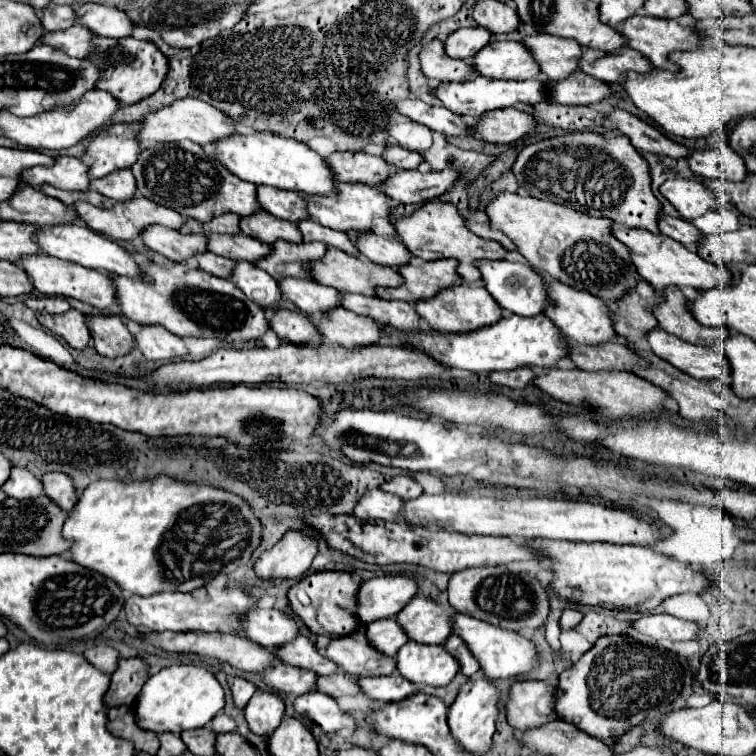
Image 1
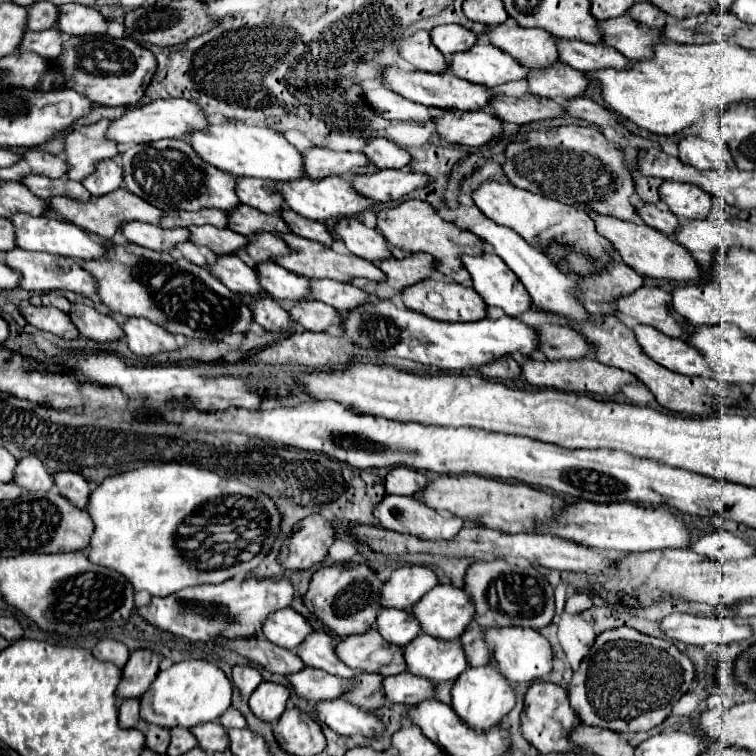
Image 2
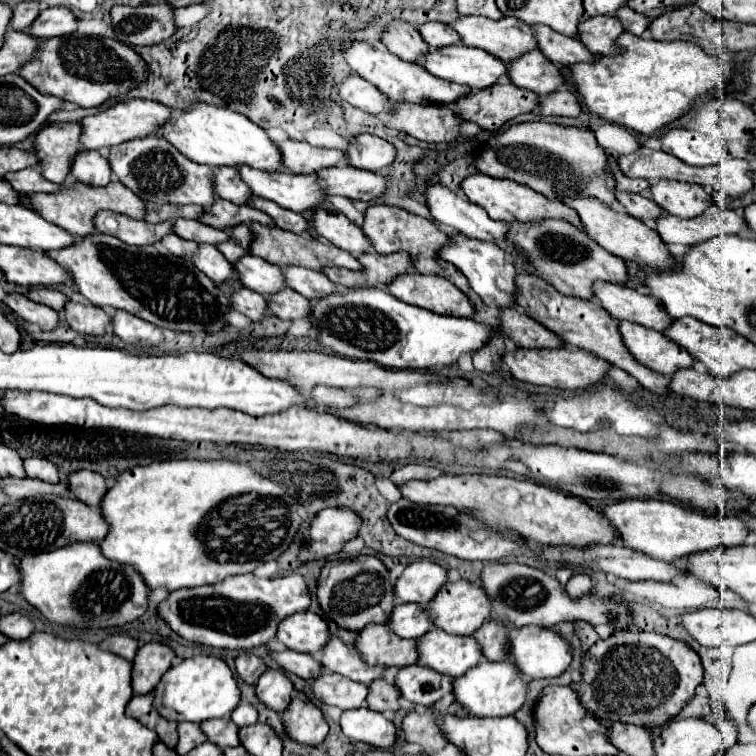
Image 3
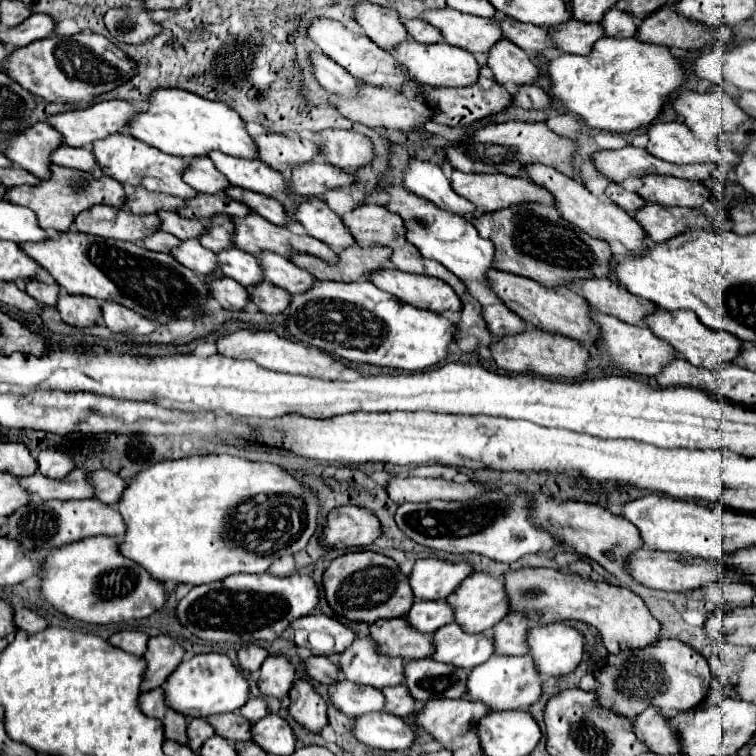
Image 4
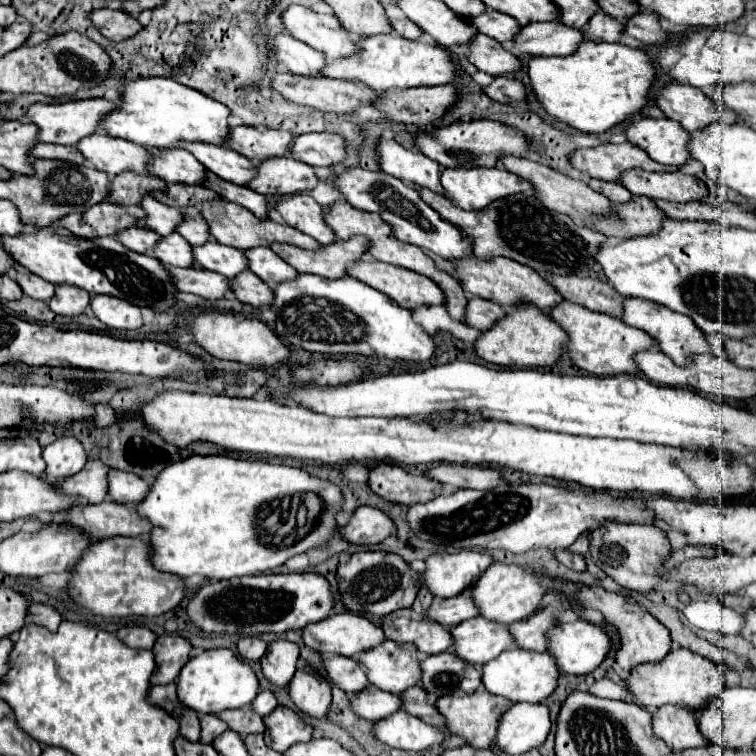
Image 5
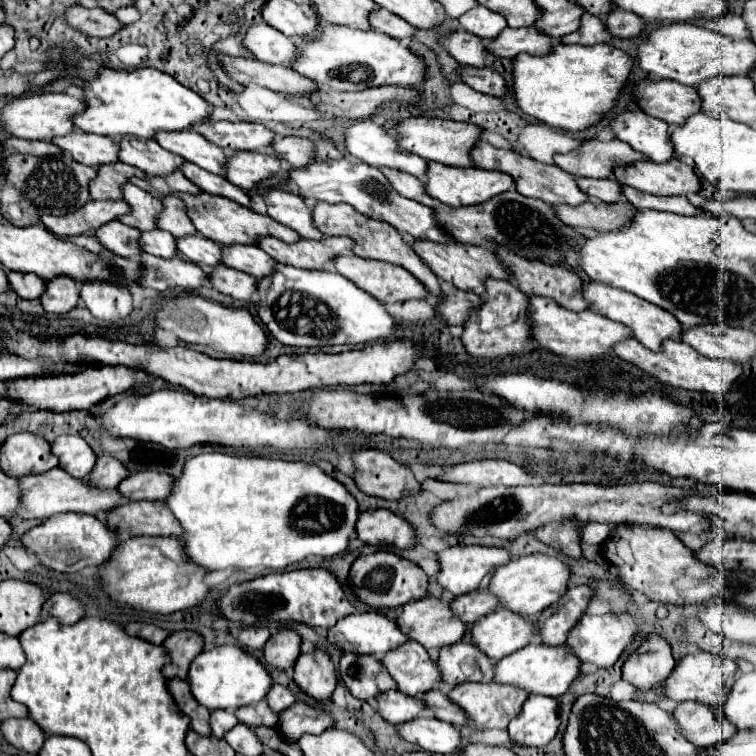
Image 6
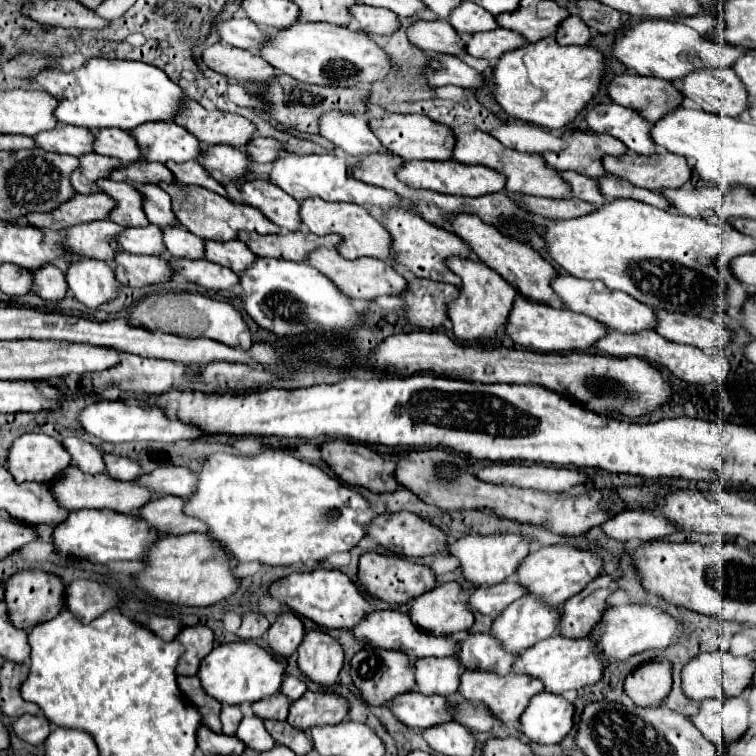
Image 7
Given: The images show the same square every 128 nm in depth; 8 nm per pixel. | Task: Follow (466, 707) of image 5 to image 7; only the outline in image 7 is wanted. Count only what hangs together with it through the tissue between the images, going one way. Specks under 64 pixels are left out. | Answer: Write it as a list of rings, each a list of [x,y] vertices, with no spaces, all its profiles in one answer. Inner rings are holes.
[[[464,670],[462,674],[462,682],[458,692],[466,698],[466,700],[474,700],[474,702],[482,702],[486,704],[492,714],[502,720],[502,722],[514,722],[522,716],[522,712],[526,710],[530,698],[534,694],[538,694],[540,690],[544,690],[542,680],[528,676],[528,674],[508,674],[508,676],[498,676],[496,672],[488,672],[488,670]]]

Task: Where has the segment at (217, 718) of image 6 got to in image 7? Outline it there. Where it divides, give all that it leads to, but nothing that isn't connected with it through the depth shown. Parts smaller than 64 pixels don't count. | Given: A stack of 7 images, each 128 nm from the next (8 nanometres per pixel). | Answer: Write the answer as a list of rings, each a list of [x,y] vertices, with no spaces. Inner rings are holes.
[[[234,704],[232,706],[224,706],[222,714],[220,714],[220,720],[222,720],[222,732],[224,734],[228,734],[228,736],[236,734],[236,728],[238,728],[238,724],[242,720],[240,706],[234,706]]]

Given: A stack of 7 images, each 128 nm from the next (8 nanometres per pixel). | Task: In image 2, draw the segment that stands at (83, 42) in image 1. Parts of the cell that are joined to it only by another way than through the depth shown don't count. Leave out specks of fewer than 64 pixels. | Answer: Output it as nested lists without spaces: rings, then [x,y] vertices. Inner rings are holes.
[[[54,28],[50,30],[42,30],[42,32],[24,32],[24,38],[16,50],[16,54],[24,54],[24,52],[36,52],[38,56],[46,58],[46,60],[54,60],[60,54],[60,44],[62,44],[64,36],[62,32],[56,32]]]

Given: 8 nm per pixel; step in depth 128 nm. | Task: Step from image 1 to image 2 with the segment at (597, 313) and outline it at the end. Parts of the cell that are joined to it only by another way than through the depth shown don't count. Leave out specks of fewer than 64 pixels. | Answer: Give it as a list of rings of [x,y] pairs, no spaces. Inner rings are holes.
[[[484,218],[482,222],[478,222],[478,226],[468,228],[468,232],[472,232],[474,236],[478,236],[480,240],[484,240],[486,244],[492,246],[494,254],[498,254],[510,266],[510,270],[522,280],[522,284],[526,286],[532,302],[538,308],[562,314],[568,320],[584,320],[584,318],[588,318],[588,312],[584,310],[584,306],[578,304],[578,300],[572,296],[572,280],[568,280],[568,276],[564,276],[540,250],[532,248],[520,234],[512,232],[512,228],[494,224],[490,218]]]

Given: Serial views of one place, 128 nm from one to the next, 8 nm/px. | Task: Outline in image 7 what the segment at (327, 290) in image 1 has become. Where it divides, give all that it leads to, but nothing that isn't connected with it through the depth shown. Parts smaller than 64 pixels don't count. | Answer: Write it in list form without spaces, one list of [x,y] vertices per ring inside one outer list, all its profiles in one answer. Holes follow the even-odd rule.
[[[180,224],[162,228],[164,246],[174,258],[204,258],[204,240],[182,228]]]

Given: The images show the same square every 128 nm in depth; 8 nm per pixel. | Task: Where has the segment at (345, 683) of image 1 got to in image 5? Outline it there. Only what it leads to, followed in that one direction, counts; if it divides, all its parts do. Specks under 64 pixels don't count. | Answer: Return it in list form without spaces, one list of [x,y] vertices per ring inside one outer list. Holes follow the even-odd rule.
[[[422,686],[410,688],[400,698],[404,702],[404,708],[402,710],[406,710],[408,714],[420,716],[422,720],[434,720],[434,718],[438,718],[438,708],[436,708],[436,704],[432,704],[428,700],[428,692],[424,692]]]

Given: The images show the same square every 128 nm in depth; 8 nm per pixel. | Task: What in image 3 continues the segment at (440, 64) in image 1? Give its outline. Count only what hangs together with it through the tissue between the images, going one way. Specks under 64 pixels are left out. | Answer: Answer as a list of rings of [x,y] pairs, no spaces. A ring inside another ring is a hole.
[[[392,20],[382,32],[382,42],[392,54],[416,64],[420,64],[420,56],[428,52],[428,44],[424,44],[420,32],[404,20]]]

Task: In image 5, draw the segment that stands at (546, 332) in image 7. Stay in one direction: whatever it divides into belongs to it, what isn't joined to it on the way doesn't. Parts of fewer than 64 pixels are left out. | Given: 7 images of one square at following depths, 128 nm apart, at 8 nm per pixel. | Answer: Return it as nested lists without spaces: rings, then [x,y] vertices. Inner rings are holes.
[[[568,302],[556,304],[554,308],[550,308],[550,318],[558,326],[562,326],[562,330],[568,334],[568,340],[564,342],[564,352],[568,352],[568,356],[578,368],[592,372],[596,376],[638,372],[636,364],[632,364],[632,356],[638,350],[648,350],[656,346],[646,332],[624,324],[620,318],[608,314],[596,314],[576,304],[568,304]]]

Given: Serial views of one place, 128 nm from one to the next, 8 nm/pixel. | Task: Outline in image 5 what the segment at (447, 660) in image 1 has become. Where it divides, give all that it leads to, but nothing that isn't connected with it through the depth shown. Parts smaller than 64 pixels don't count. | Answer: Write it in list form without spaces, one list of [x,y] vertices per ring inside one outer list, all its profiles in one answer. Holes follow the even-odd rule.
[[[484,616],[466,620],[450,632],[454,636],[454,652],[474,666],[482,666],[514,646],[510,626],[486,620]]]

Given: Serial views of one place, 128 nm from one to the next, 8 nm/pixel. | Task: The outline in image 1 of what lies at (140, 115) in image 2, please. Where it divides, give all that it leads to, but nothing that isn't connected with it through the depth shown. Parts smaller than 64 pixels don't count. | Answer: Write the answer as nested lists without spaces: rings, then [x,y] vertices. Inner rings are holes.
[[[182,98],[172,102],[170,106],[164,106],[156,112],[150,112],[140,120],[140,132],[136,134],[138,142],[180,142],[180,140],[192,140],[196,144],[212,144],[220,138],[226,138],[234,134],[234,128],[226,124],[226,114],[212,108],[210,104],[196,100],[196,98]]]

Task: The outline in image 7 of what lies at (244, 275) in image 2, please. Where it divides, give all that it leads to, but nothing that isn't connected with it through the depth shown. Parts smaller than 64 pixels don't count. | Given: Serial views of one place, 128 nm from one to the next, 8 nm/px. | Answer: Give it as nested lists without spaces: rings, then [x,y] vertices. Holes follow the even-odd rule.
[[[146,226],[146,228],[124,228],[118,236],[116,236],[116,244],[120,246],[120,250],[124,252],[132,252],[132,254],[164,254],[164,242],[160,236],[160,228],[158,226]]]

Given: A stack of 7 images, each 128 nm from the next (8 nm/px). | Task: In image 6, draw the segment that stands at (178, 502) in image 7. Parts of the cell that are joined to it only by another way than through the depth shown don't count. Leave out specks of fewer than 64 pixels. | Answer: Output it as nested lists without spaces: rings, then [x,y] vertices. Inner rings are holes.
[[[126,502],[108,512],[108,526],[128,536],[182,536],[184,528],[164,502]]]

